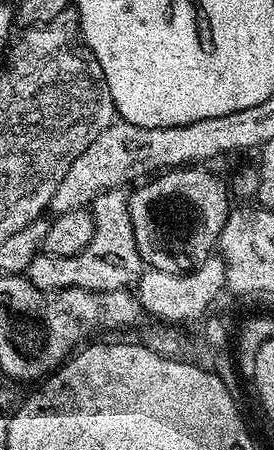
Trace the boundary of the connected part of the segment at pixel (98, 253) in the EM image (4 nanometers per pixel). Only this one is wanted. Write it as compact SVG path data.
M123 187L111 188L94 197L90 205L94 218L94 238L90 238L90 246L86 246L86 250L76 256L36 255L26 273L29 282L44 292L61 288L109 292L135 285L146 265L134 242L134 226L130 222L128 209L129 199L129 193Z

